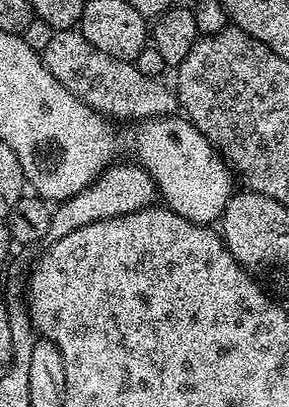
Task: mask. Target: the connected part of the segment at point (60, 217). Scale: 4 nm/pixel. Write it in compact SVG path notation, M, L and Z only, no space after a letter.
M114 163L104 169L87 187L70 199L59 202L52 212L50 230L45 240L52 244L54 237L64 239L73 231L92 222L106 218L116 218L118 215L132 214L134 211L149 208L157 200L156 185L144 168L135 163L119 165Z

